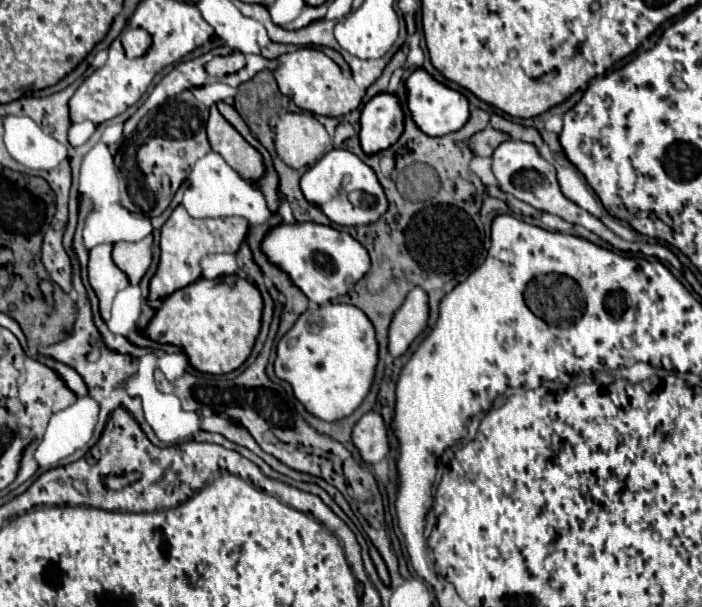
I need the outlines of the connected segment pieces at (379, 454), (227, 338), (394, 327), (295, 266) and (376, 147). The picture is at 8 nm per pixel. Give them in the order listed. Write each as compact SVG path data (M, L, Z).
M370 411L352 427L352 443L368 465L376 465L388 455L388 437L384 421L378 413Z
M242 275L198 279L168 295L146 327L146 337L156 343L178 345L196 371L224 375L238 369L250 355L260 331L262 297Z
M414 287L388 327L388 351L394 357L400 357L410 343L422 333L428 319L428 297L422 287Z
M280 223L264 235L260 249L274 267L282 269L290 281L318 305L344 295L370 269L368 251L354 237L318 223Z
M392 93L372 97L360 117L360 147L366 155L392 147L404 131L404 113Z

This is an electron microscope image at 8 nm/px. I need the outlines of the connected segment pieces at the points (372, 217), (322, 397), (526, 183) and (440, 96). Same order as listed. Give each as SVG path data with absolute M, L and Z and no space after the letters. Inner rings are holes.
M332 149L316 165L312 165L302 175L300 189L302 189L302 193L304 193L308 203L316 205L332 223L342 225L342 227L374 223L388 207L388 201L384 197L384 191L382 191L378 179L376 179L376 173L364 161L360 161L354 153L350 153L346 149ZM350 191L362 191L362 193L370 195L374 199L374 205L370 205L370 207L354 207L346 199L346 195Z
M332 303L304 311L280 339L274 375L290 383L294 397L310 415L322 421L338 421L352 415L368 395L376 363L378 343L368 317L354 305Z
M508 139L508 141L500 143L500 147L496 147L496 151L492 153L492 171L494 171L496 179L498 179L500 191L510 193L510 195L514 195L516 199L520 199L520 201L524 201L524 203L528 203L528 205L532 205L532 207L536 207L536 209L540 209L540 211L546 211L546 213L552 213L552 215L560 215L560 217L566 219L568 223L582 225L582 227L586 227L588 231L596 233L598 237L602 237L604 241L608 241L612 247L620 249L620 251L632 251L632 253L638 253L638 251L640 251L640 253L644 253L644 255L648 255L648 257L656 257L656 259L660 259L660 261L664 261L664 259L670 261L670 259L668 259L668 257L670 257L670 249L668 249L668 247L664 247L664 245L660 245L660 243L624 241L624 239L616 237L600 219L596 219L596 217L590 215L588 211L580 209L576 203L568 201L568 199L562 195L560 187L558 187L556 169L538 155L538 151L536 151L534 145L524 143L524 141L516 141L516 139Z
M416 69L406 79L406 105L408 105L408 111L410 111L416 127L432 137L442 137L442 135L458 131L470 117L468 99L462 93L432 79L424 69Z

